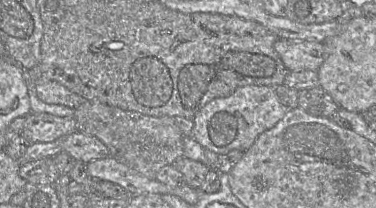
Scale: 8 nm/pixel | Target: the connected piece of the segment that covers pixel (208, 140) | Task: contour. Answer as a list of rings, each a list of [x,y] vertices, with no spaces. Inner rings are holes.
[[[243,86],[227,97],[211,100],[195,114],[192,138],[204,149],[217,154],[226,154],[231,150],[246,151],[262,132],[276,125],[286,112],[276,95],[275,87]]]

